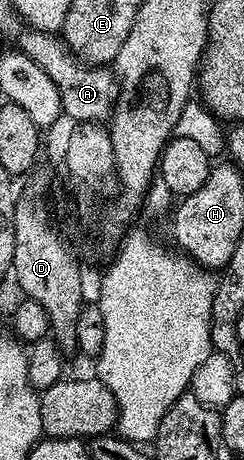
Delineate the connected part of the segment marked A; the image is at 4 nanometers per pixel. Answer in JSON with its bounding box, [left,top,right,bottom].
[19,32,117,123]

